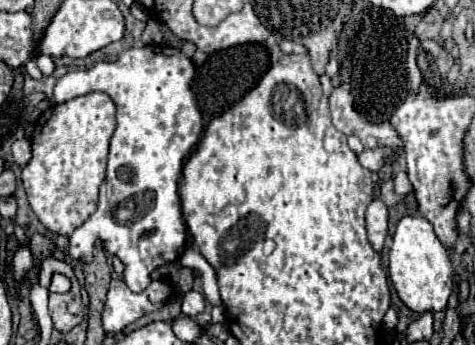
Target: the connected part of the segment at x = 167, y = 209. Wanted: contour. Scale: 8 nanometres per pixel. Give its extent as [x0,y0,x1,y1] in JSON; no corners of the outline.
[53,45,203,293]

